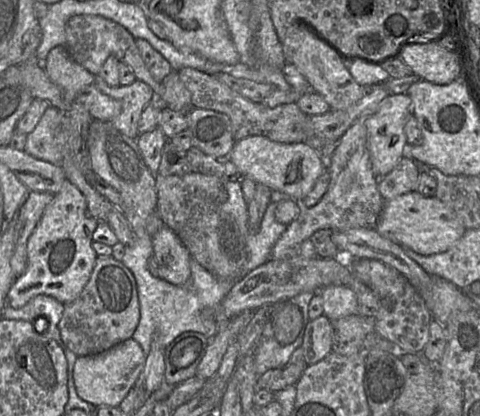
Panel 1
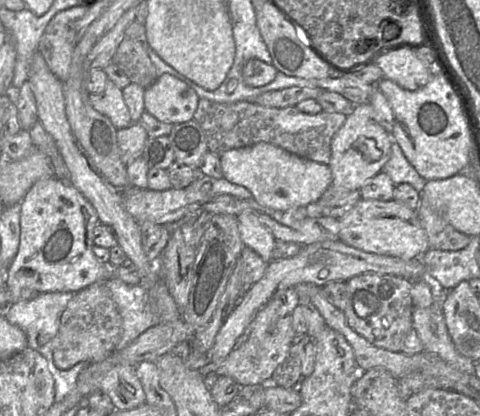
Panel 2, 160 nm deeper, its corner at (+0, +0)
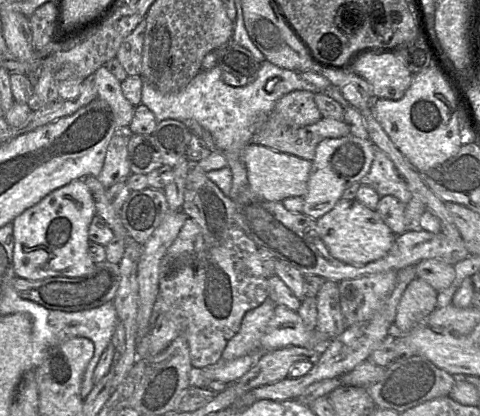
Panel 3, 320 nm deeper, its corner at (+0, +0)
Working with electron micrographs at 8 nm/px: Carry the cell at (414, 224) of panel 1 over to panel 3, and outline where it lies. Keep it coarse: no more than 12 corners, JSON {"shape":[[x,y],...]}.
{"shape":[[339,200],[316,220],[329,253],[352,265],[388,254],[396,235],[375,209]]}

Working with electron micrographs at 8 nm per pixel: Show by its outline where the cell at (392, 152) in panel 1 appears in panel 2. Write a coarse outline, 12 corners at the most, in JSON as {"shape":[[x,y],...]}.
{"shape":[[357,104],[331,141],[331,185],[359,191],[390,158],[391,134]]}

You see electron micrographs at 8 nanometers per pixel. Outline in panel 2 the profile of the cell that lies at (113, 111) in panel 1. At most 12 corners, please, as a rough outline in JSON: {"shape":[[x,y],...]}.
{"shape":[[109,78],[89,101],[117,131],[132,124],[122,89]]}

